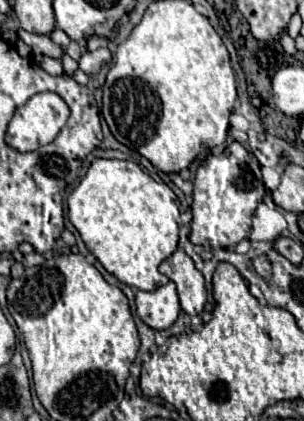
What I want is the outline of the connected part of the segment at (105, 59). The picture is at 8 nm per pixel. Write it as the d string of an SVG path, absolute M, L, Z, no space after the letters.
M98 48L98 50L94 50L94 52L86 52L86 54L80 58L78 64L80 64L80 70L82 70L84 74L92 76L92 74L96 74L104 64L108 64L110 58L112 58L112 54L110 54L108 48Z

